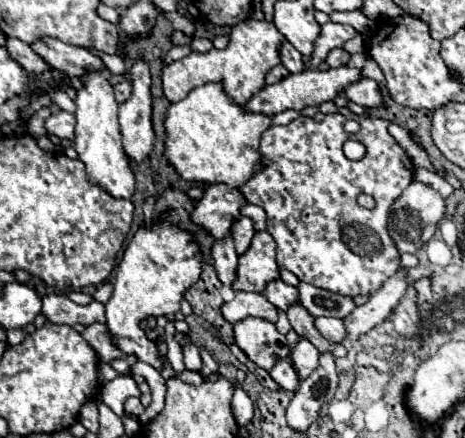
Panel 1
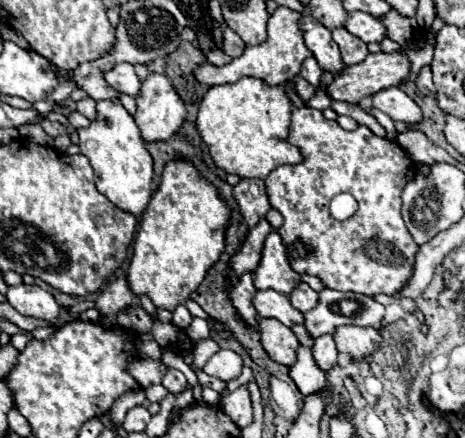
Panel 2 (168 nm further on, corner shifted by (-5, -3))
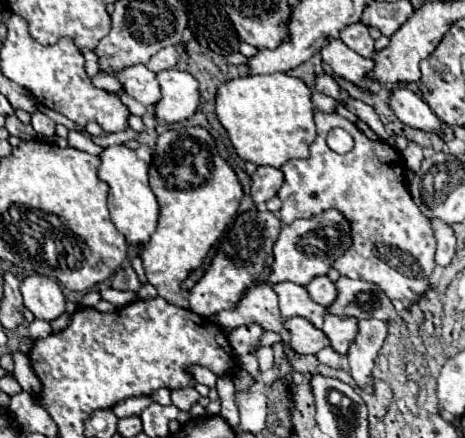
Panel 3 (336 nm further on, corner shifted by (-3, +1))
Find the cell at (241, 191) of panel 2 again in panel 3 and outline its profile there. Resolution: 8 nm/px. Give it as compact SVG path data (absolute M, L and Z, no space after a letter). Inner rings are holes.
M260 166L254 174L252 174L252 198L256 204L264 204L266 200L270 200L272 196L278 194L278 190L284 184L284 174L278 168L272 166Z

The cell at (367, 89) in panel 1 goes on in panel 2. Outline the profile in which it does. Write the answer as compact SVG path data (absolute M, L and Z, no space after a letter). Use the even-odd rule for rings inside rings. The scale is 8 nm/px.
M396 86L384 88L384 90L376 92L376 94L372 94L370 102L372 102L374 108L388 114L392 120L400 120L404 124L416 124L416 122L422 120L422 112L416 106L416 102L412 98L408 98Z

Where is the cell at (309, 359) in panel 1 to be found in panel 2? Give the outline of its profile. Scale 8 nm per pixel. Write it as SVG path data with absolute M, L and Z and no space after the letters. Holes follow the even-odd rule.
M324 334L320 338L314 340L314 346L312 346L312 356L314 356L314 362L320 370L330 370L332 366L336 366L336 344L332 340L330 334Z

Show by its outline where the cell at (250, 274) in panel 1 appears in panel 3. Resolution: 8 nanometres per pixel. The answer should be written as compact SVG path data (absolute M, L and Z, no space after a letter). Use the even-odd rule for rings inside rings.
M334 208L312 216L308 220L294 220L292 224L284 224L274 244L274 266L270 282L296 282L306 286L312 278L324 276L336 258L340 258L352 246L350 222Z

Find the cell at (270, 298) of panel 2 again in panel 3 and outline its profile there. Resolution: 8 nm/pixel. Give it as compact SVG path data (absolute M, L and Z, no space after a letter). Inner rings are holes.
M280 282L274 284L274 290L278 292L278 302L280 302L280 312L284 318L292 318L292 316L302 316L308 318L314 326L322 326L324 316L326 316L326 306L316 304L306 286L294 284L294 282Z

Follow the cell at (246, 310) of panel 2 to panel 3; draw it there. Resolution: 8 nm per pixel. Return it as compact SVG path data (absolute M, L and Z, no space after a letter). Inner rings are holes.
M258 284L250 288L234 312L223 310L214 314L214 318L226 330L260 324L264 326L264 330L278 332L284 336L284 340L290 340L290 334L284 328L284 318L278 310L278 296L268 284Z

